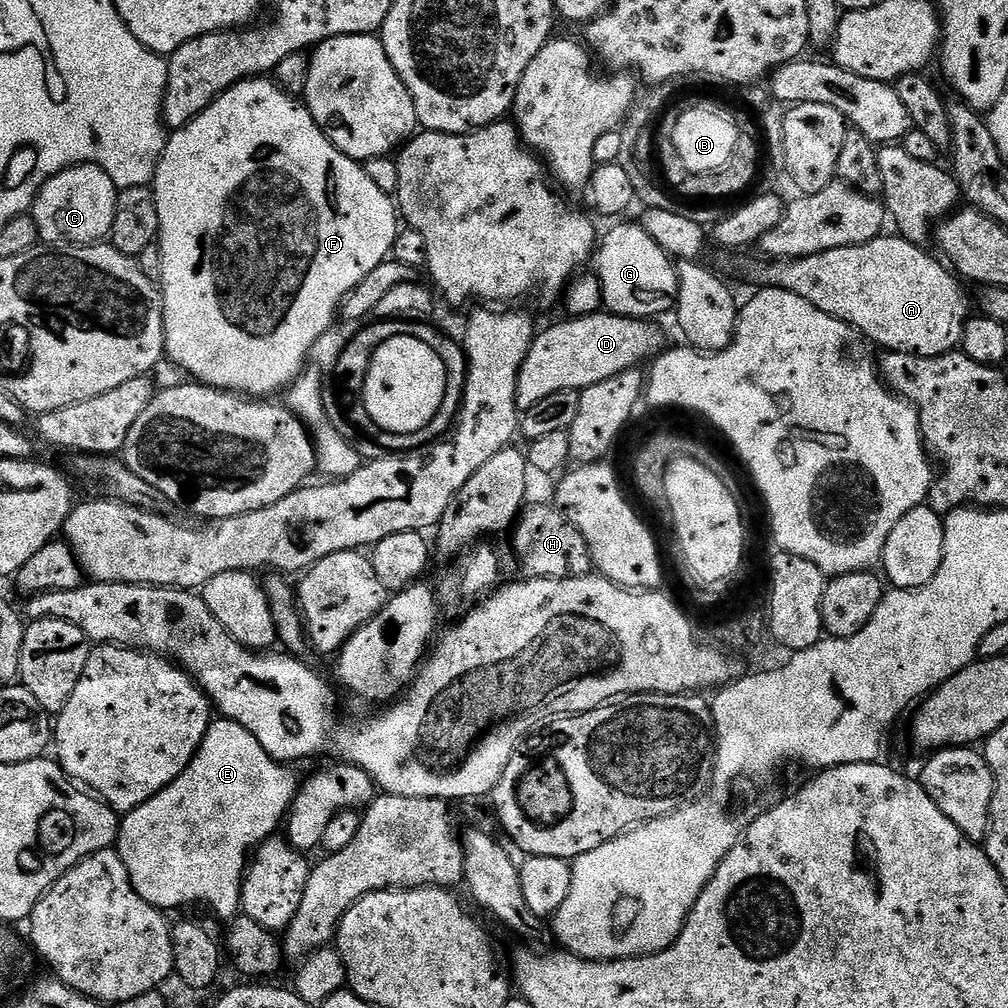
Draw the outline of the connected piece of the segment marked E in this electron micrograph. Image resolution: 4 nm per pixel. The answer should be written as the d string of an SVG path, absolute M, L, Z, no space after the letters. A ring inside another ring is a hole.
M223 718L213 719L212 723L208 725L200 749L194 754L192 761L188 763L188 769L177 780L170 782L170 786L166 786L161 792L154 794L154 798L150 798L142 806L138 806L134 811L127 813L120 821L120 835L117 836L114 847L119 852L126 870L130 874L130 882L137 894L143 900L161 910L180 908L183 904L209 904L216 911L218 919L224 920L223 922L235 920L241 911L240 888L244 884L244 873L250 863L250 853L269 839L275 833L272 831L279 824L281 827L282 821L291 809L293 800L296 799L298 779L296 780L295 774L288 768L291 767L285 766L276 761L270 754L266 754L266 750L262 750L262 746L258 742L258 738L254 738L254 734L250 734L250 730L238 726L238 722Z

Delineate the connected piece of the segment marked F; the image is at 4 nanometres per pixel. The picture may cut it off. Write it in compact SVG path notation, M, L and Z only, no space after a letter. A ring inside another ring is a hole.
M272 78L240 80L230 90L223 92L206 111L199 112L185 128L175 129L167 137L164 153L161 154L156 167L154 191L158 202L158 218L160 219L160 234L158 237L160 245L160 278L158 287L164 301L164 351L167 359L173 360L193 381L206 384L210 388L223 388L225 392L238 392L249 398L272 398L275 397L275 392L283 393L287 386L294 383L296 376L303 372L305 365L309 363L308 351L315 346L316 340L322 339L327 334L328 327L335 320L338 320L340 303L344 301L346 294L350 294L350 290L354 290L354 286L358 286L358 282L362 282L362 278L366 278L366 274L370 274L370 270L374 270L374 266L378 266L383 260L391 257L392 247L396 241L398 231L398 205L395 199L389 193L378 190L378 186L374 186L374 181L370 178L370 174L366 174L363 163L350 159L332 145L330 138L326 138L326 134L318 126L318 122L314 122L307 104L301 102L297 97L291 96L289 92L285 92Z

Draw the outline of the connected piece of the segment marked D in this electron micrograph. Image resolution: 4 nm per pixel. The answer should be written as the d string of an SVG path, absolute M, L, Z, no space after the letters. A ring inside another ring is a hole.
M599 310L588 316L565 318L561 324L552 324L533 340L518 374L516 405L522 410L558 394L562 390L580 392L614 374L631 368L640 368L645 362L659 357L665 351L664 332L651 319L615 316Z

